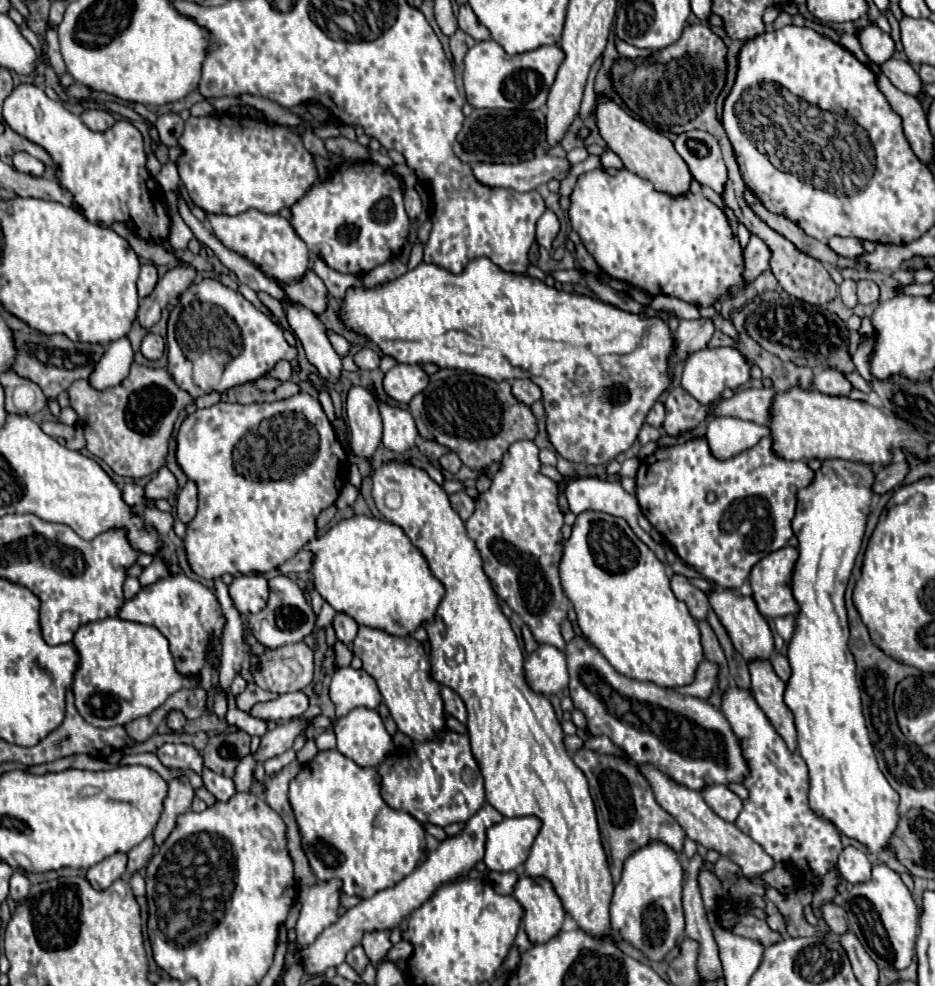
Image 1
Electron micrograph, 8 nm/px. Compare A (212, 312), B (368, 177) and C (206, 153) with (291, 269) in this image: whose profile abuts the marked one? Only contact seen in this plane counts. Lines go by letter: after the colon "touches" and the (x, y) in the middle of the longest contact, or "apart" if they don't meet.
A: apart
B: touches (299, 236)
C: touches (243, 211)

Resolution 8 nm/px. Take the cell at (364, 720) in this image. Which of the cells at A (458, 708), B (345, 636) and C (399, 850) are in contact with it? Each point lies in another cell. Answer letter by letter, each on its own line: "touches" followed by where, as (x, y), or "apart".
A: apart
B: apart
C: touches (354, 761)

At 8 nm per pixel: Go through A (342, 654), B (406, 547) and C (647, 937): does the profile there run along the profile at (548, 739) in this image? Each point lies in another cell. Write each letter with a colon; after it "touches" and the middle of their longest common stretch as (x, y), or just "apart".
A: apart
B: touches (425, 561)
C: touches (609, 914)

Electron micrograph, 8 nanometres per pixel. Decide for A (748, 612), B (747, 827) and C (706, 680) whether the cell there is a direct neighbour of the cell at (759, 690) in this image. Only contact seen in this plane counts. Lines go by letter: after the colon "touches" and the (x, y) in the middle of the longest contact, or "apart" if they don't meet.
A: touches (759, 660)
B: touches (771, 723)
C: apart

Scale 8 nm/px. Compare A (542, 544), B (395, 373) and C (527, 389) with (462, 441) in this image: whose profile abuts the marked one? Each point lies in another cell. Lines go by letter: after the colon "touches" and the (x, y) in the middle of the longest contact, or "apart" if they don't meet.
A: touches (514, 443)
B: touches (418, 393)
C: touches (517, 397)

